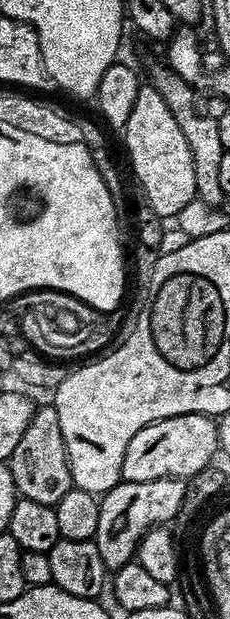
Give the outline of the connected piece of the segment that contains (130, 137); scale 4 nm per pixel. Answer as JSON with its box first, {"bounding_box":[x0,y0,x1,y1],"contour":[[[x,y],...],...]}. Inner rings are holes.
{"bounding_box":[122,84,196,220],"contour":[[[151,84],[141,85],[140,95],[134,102],[130,120],[126,120],[122,137],[128,149],[128,158],[132,161],[132,170],[144,189],[143,201],[161,220],[175,219],[182,208],[196,197],[194,160],[190,156],[186,136],[182,136],[182,128],[178,128],[166,100],[158,96]]]}

